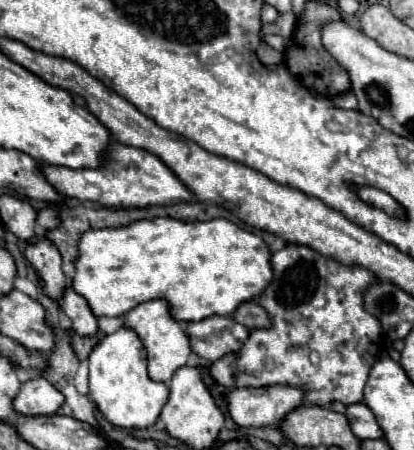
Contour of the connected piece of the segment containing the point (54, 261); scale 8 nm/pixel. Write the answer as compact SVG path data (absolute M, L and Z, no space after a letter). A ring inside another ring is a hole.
M41 237L35 243L27 243L25 257L35 267L37 275L41 279L43 293L47 297L59 301L63 295L63 289L69 285L69 281L65 279L65 275L61 271L61 255L59 255L57 247L47 237Z

